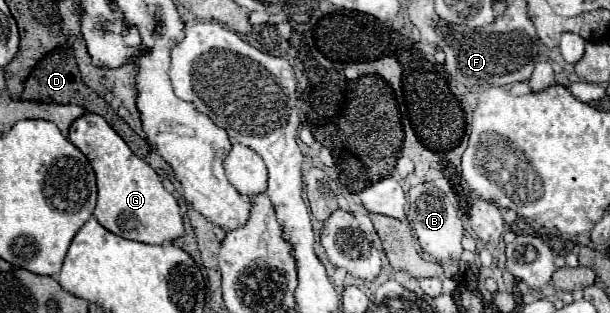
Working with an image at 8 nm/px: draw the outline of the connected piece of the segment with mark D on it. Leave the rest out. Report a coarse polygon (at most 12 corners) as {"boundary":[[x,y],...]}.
{"boundary":[[70,45],[44,55],[22,99],[76,103],[106,117],[146,157],[150,145],[80,79]]}

